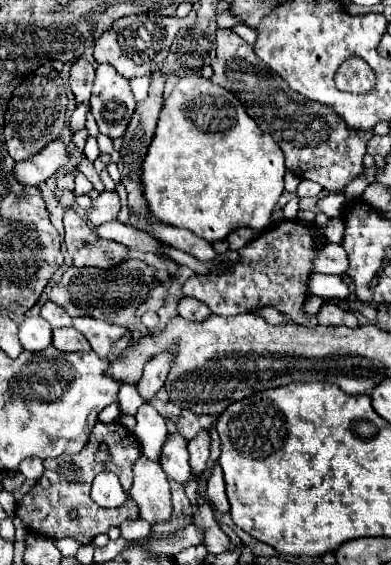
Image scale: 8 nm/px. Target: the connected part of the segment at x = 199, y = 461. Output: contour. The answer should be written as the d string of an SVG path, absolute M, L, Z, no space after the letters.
M208 428L198 432L198 436L194 440L188 442L188 454L190 454L190 468L194 472L194 476L198 476L204 466L206 466L206 460L210 456L210 434L208 434Z

